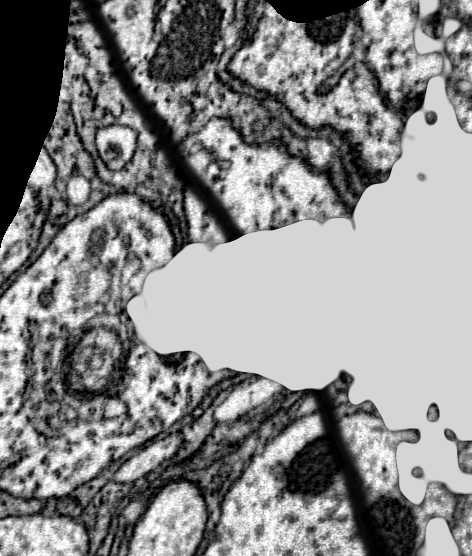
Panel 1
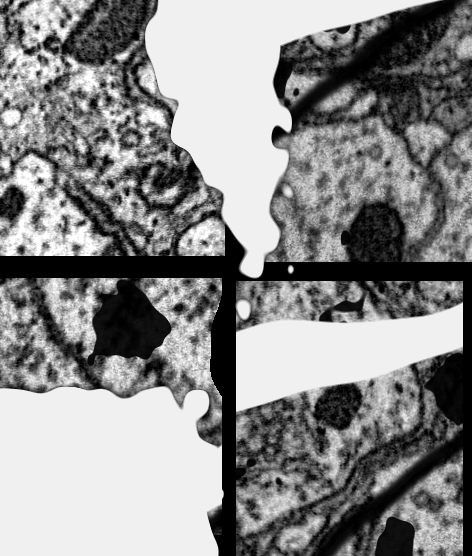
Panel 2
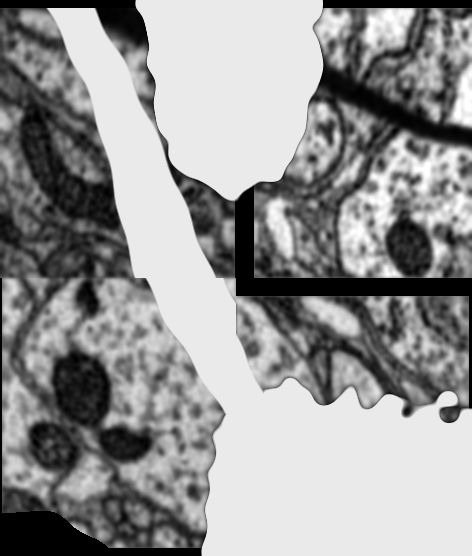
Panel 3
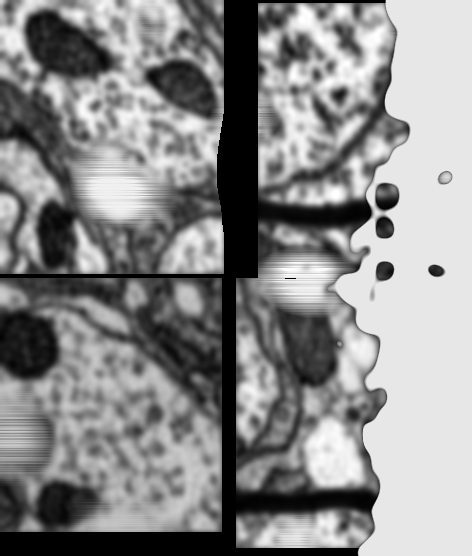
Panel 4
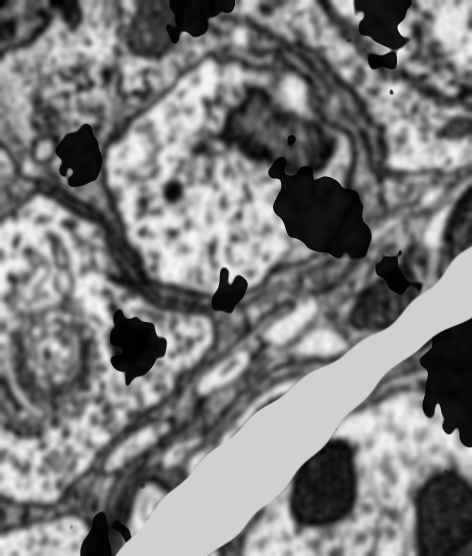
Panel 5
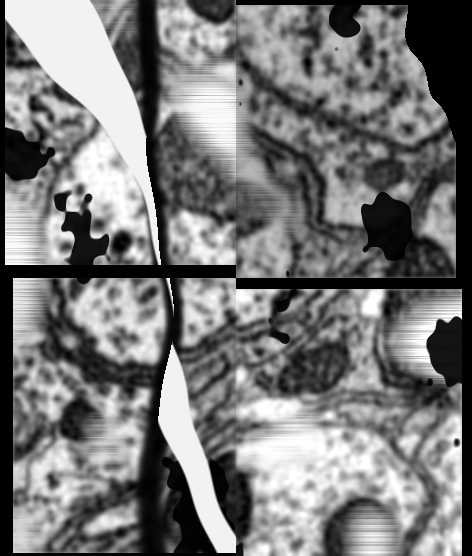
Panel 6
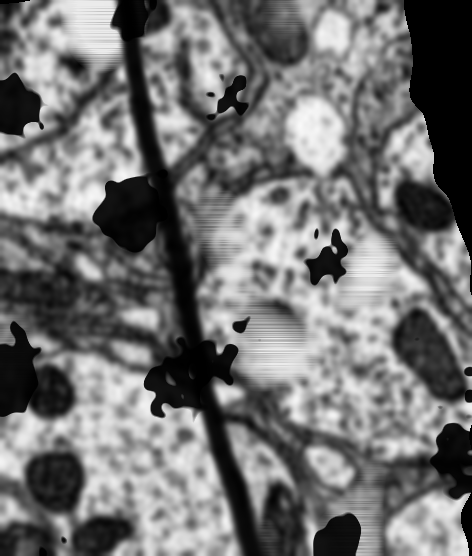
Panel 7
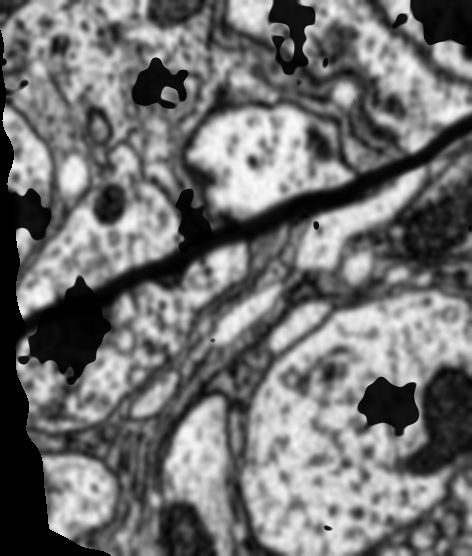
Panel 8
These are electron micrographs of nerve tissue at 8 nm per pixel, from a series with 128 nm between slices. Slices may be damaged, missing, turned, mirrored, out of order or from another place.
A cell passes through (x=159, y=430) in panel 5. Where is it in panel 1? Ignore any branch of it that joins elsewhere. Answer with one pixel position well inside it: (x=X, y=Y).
(x=153, y=457)

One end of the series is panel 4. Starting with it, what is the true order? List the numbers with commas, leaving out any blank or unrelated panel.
4, 7, 3, 2, 8, 1, 5, 6

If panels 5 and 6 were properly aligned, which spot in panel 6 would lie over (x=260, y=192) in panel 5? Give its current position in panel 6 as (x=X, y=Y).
(x=184, y=225)

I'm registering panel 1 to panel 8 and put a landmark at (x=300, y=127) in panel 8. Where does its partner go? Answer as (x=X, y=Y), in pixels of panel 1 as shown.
(x=271, y=184)

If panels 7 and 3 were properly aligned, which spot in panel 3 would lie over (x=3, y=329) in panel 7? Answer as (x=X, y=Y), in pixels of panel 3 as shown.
(x=56, y=231)

